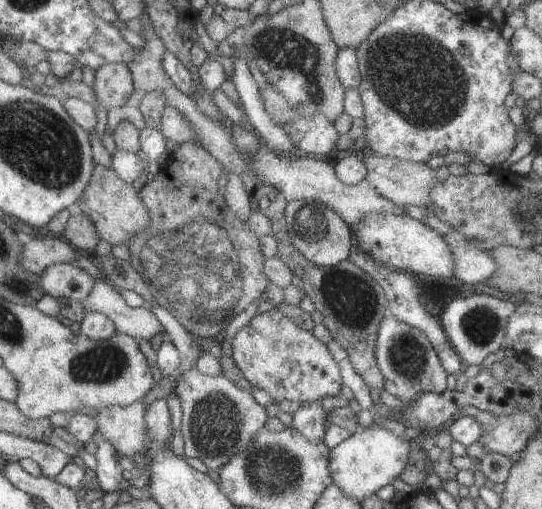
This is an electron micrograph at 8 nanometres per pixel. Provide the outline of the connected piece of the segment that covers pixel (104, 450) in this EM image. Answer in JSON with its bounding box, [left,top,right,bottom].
[92,433,122,493]

